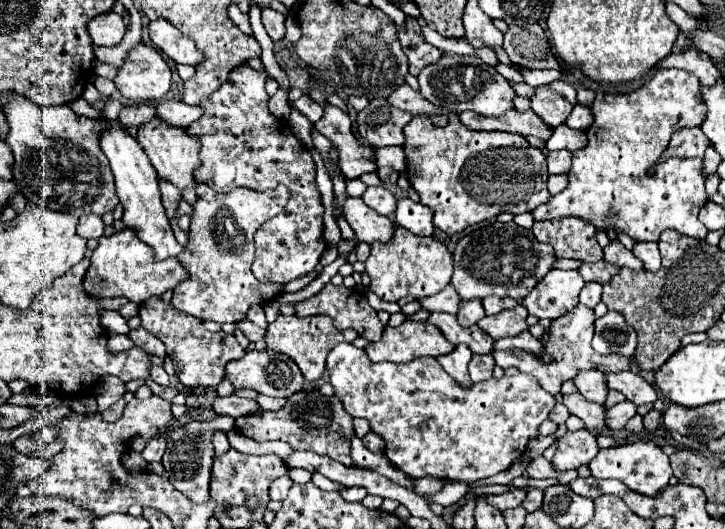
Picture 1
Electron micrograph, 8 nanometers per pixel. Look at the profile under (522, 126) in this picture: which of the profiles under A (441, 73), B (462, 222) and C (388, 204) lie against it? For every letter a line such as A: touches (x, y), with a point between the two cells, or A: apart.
A: touches (485, 115)
B: touches (489, 130)
C: apart

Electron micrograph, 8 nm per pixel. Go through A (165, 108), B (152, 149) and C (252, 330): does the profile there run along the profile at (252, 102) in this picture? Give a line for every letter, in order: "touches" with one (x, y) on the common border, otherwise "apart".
A: touches (200, 117)
B: touches (198, 153)
C: apart

